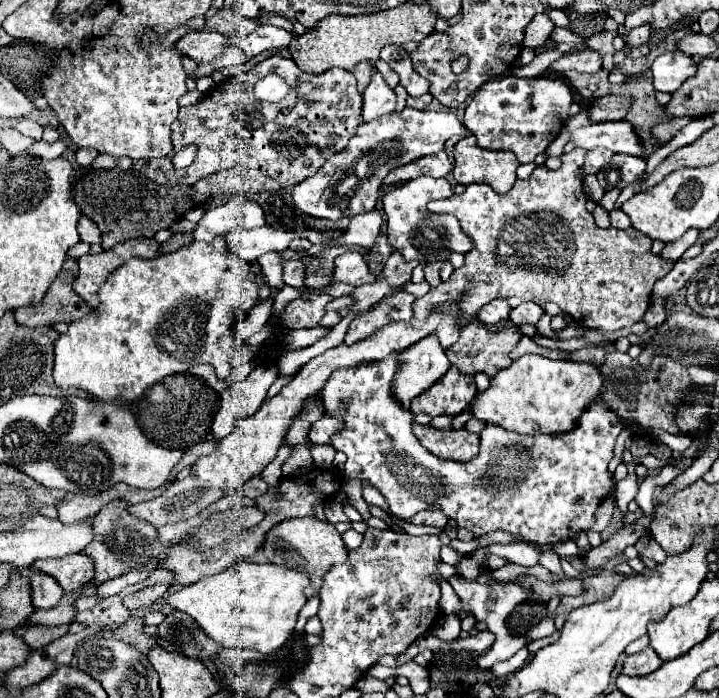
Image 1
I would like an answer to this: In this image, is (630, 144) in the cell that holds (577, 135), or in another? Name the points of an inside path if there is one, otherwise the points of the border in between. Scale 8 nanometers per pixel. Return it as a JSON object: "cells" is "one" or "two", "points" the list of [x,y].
{"cells":"one","points":[[602,128]]}

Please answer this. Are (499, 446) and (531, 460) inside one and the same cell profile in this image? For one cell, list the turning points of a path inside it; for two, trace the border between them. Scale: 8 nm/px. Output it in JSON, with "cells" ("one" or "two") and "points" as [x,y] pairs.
{"cells":"one","points":[[531,463]]}

